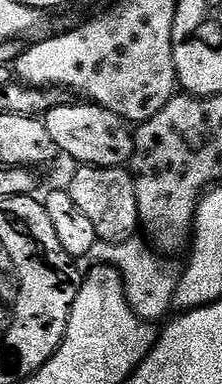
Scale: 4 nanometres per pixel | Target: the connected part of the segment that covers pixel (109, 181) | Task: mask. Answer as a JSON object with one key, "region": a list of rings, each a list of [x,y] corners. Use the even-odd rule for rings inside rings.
{"region":[[[86,167],[76,168],[77,172],[69,179],[67,190],[71,201],[95,225],[95,233],[102,244],[123,243],[138,234],[141,218],[139,205],[135,201],[133,176],[125,167]]]}

